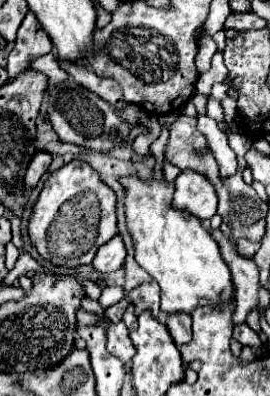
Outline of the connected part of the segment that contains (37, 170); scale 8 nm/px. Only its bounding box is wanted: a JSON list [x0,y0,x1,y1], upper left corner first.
[25,151,53,187]

